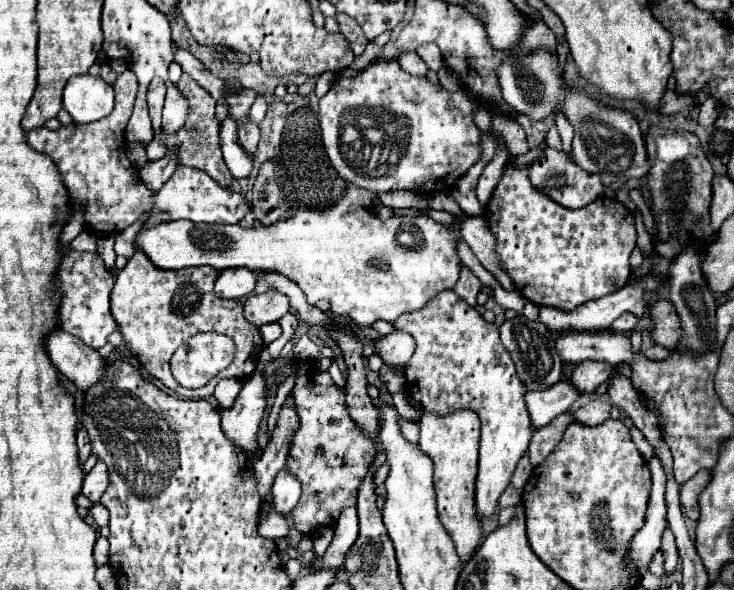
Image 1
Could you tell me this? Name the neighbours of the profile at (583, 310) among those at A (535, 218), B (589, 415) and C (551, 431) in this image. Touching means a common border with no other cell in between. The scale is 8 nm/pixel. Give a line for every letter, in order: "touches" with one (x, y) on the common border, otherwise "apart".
A: touches (583, 302)
B: apart
C: apart

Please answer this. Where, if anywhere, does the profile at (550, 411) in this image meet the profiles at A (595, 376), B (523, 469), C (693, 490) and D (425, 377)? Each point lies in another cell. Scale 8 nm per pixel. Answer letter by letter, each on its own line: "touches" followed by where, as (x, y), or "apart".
A: touches (573, 387)
B: apart
C: apart
D: touches (526, 409)

